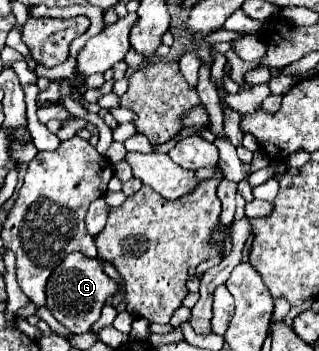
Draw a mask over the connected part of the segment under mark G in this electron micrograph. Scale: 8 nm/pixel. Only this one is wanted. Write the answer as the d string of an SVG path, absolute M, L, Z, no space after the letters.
M81 252L69 254L49 276L47 282L47 308L59 324L63 324L71 334L83 334L99 320L101 308L117 290L117 282L103 274L97 258L87 258Z

